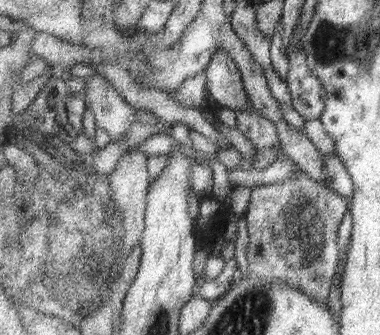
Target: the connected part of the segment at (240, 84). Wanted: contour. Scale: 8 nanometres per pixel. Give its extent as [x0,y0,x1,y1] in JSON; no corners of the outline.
[204,52,252,111]

